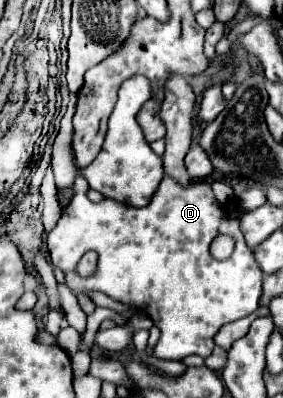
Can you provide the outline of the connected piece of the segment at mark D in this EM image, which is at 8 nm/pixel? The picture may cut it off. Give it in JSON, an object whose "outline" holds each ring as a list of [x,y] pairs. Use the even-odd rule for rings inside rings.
{"outline":[[[82,175],[74,179],[70,189],[74,191],[70,203],[62,209],[62,217],[58,219],[56,227],[46,233],[46,245],[52,265],[62,269],[66,285],[72,291],[84,295],[88,291],[102,291],[112,299],[118,299],[122,303],[134,303],[134,307],[142,307],[142,311],[150,315],[150,319],[162,333],[160,341],[152,351],[152,357],[182,361],[188,355],[200,355],[206,359],[214,349],[214,335],[220,331],[222,325],[238,321],[258,309],[258,301],[262,297],[262,271],[256,265],[252,251],[248,251],[248,245],[238,229],[238,219],[242,211],[238,209],[234,213],[234,203],[224,207],[224,211],[214,201],[210,183],[198,181],[190,183],[190,187],[184,189],[178,187],[174,179],[164,177],[152,201],[142,209],[124,207],[124,203],[118,203],[114,199],[102,199],[100,203],[92,203],[86,195],[90,189],[88,181]],[[218,235],[230,235],[236,241],[234,253],[224,261],[214,259],[210,253],[210,243]],[[88,251],[98,253],[96,275],[80,277],[76,273],[76,265]]]}

